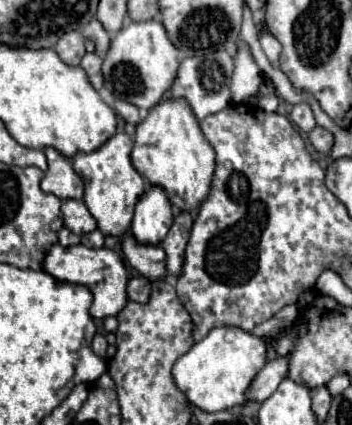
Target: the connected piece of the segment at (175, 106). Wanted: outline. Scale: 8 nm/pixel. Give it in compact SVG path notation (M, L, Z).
M183 99L161 101L137 125L131 163L151 185L161 187L179 211L199 211L211 191L215 155L207 139L201 135L191 107Z

